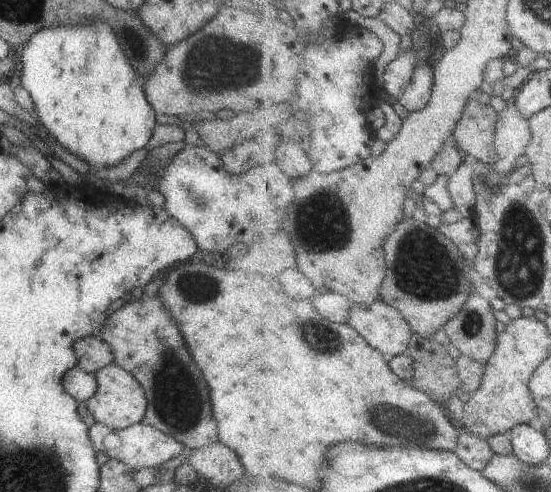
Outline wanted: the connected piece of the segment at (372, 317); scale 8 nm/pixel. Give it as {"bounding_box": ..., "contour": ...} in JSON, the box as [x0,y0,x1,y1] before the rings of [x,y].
{"bounding_box":[348,300,413,359],"contour":[[[382,300],[369,305],[354,303],[350,311],[348,324],[352,325],[362,337],[367,339],[368,344],[385,354],[389,359],[407,354],[413,335],[413,328],[404,315],[394,306],[390,306]]]}

